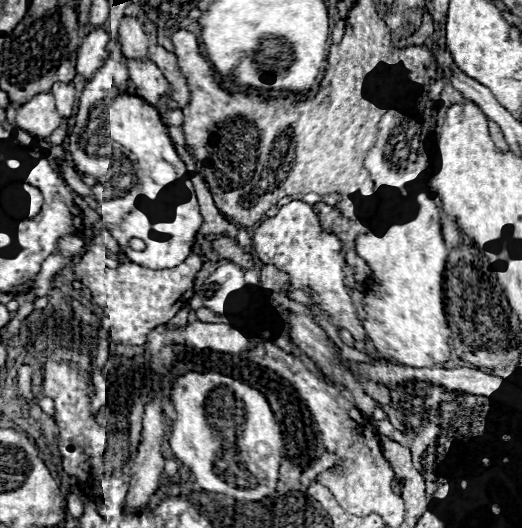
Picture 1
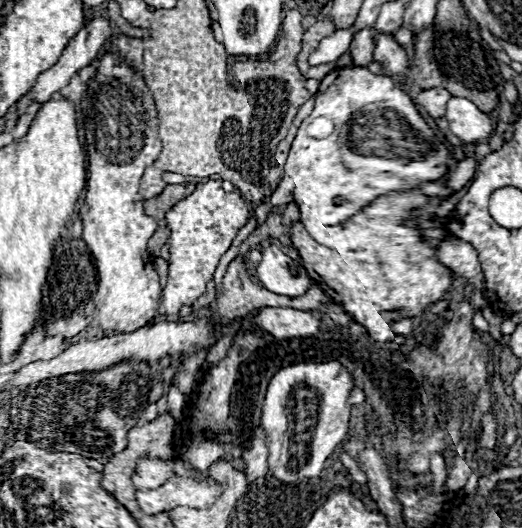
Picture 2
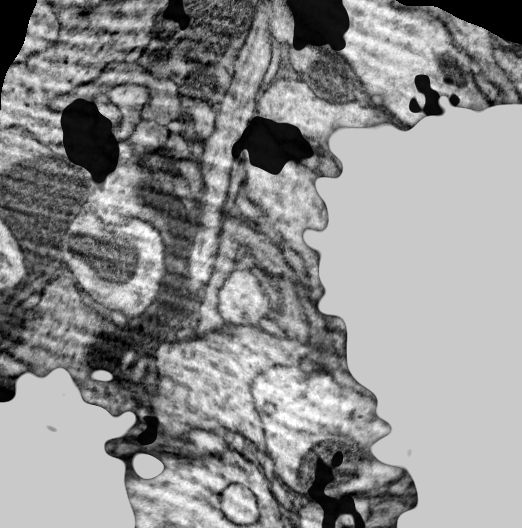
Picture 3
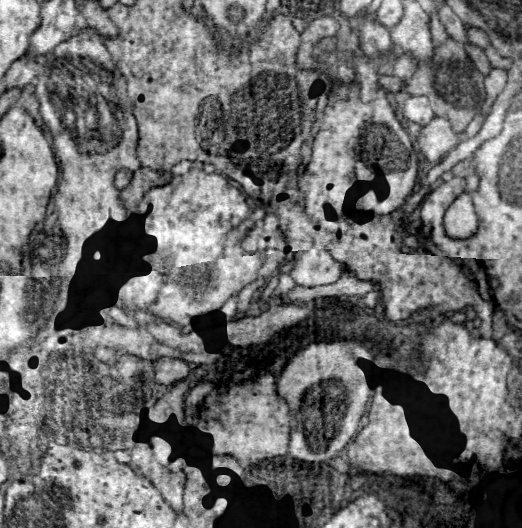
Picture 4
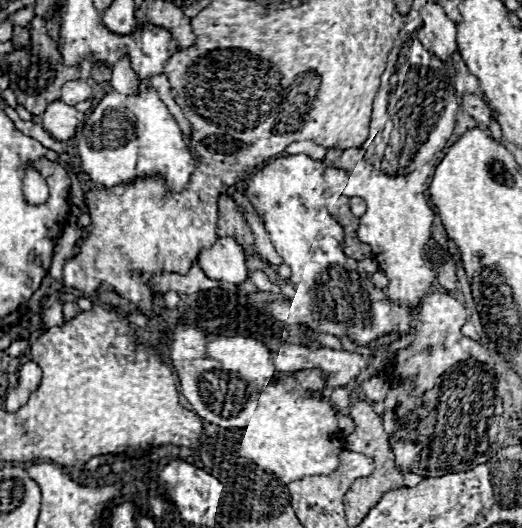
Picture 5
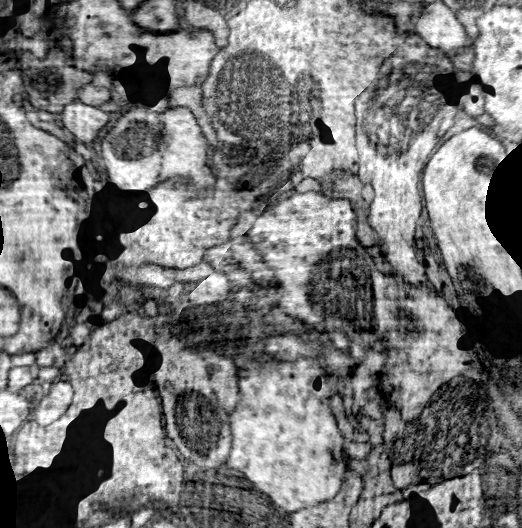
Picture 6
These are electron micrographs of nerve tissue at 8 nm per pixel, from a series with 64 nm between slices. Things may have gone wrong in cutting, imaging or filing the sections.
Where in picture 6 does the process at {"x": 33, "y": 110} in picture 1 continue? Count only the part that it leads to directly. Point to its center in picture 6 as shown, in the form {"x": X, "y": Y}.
{"x": 80, "y": 120}

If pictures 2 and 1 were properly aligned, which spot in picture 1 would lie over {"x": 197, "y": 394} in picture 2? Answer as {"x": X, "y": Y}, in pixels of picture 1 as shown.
{"x": 353, "y": 418}

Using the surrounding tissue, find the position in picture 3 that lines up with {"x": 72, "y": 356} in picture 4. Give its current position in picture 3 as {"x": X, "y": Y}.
{"x": 244, "y": 22}

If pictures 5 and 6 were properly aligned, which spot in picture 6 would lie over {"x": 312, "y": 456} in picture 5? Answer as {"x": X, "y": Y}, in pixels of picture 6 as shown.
{"x": 313, "y": 478}

